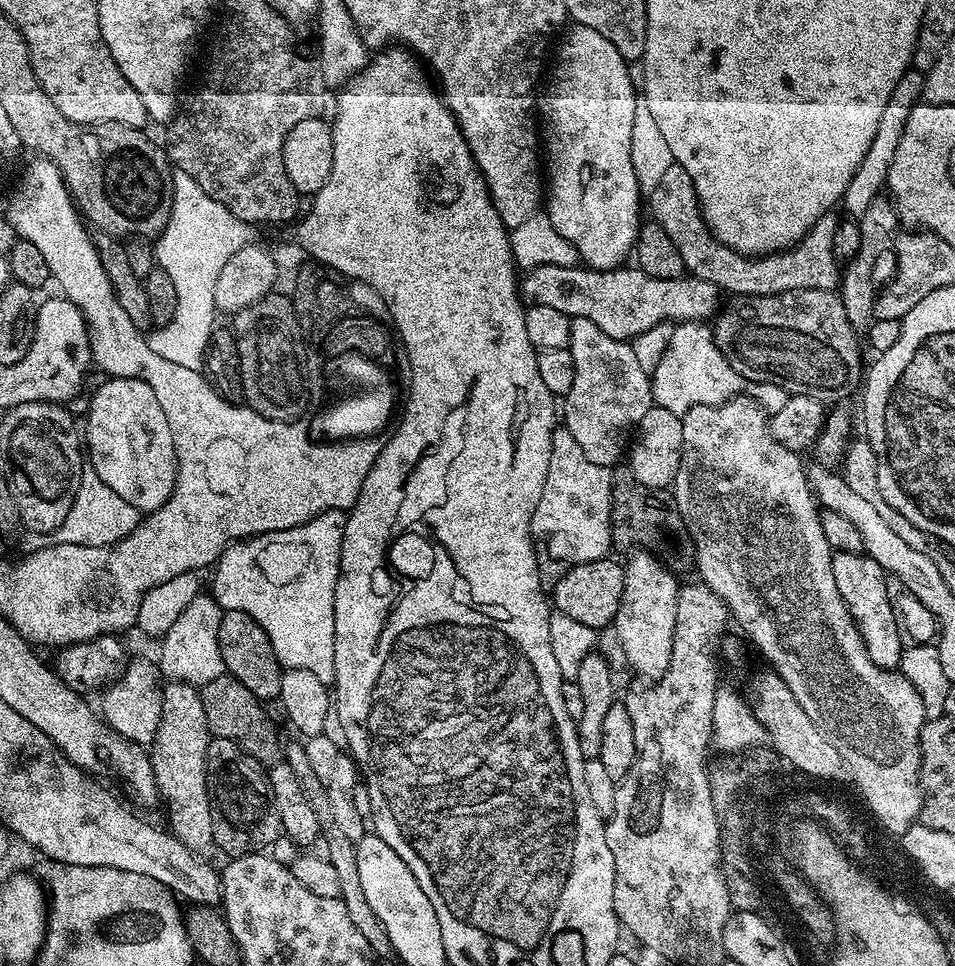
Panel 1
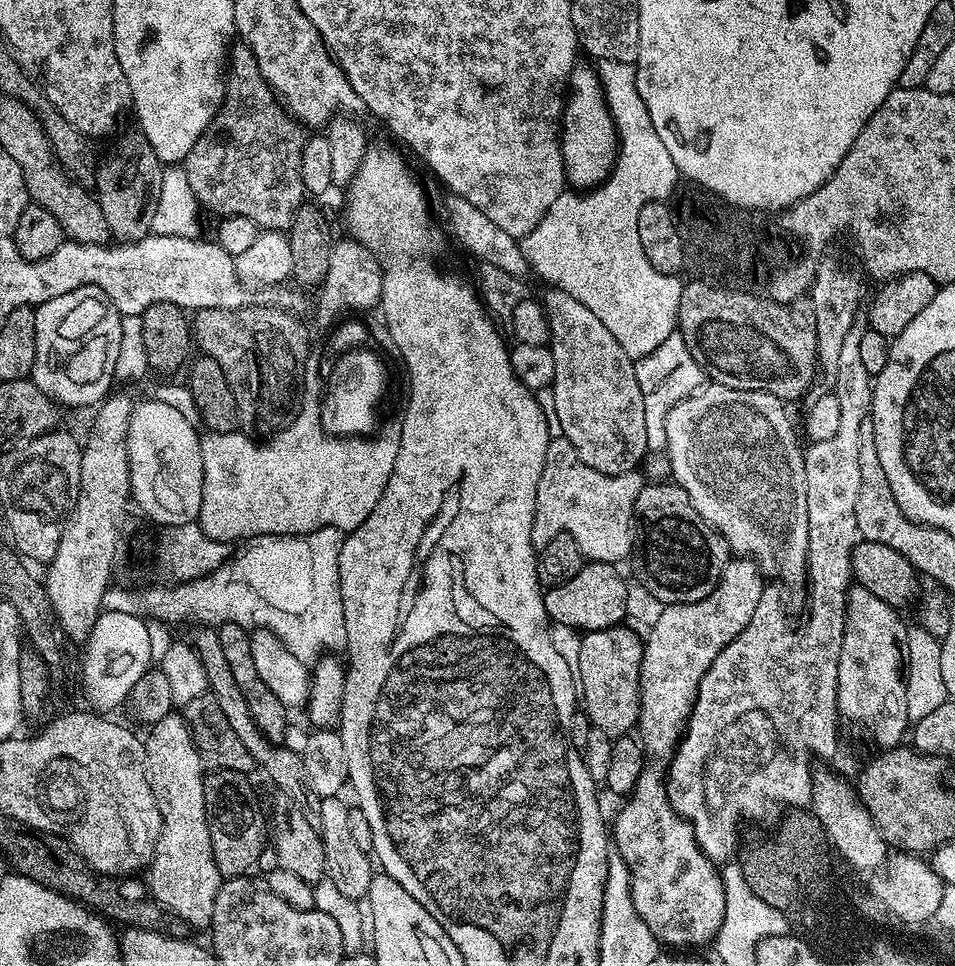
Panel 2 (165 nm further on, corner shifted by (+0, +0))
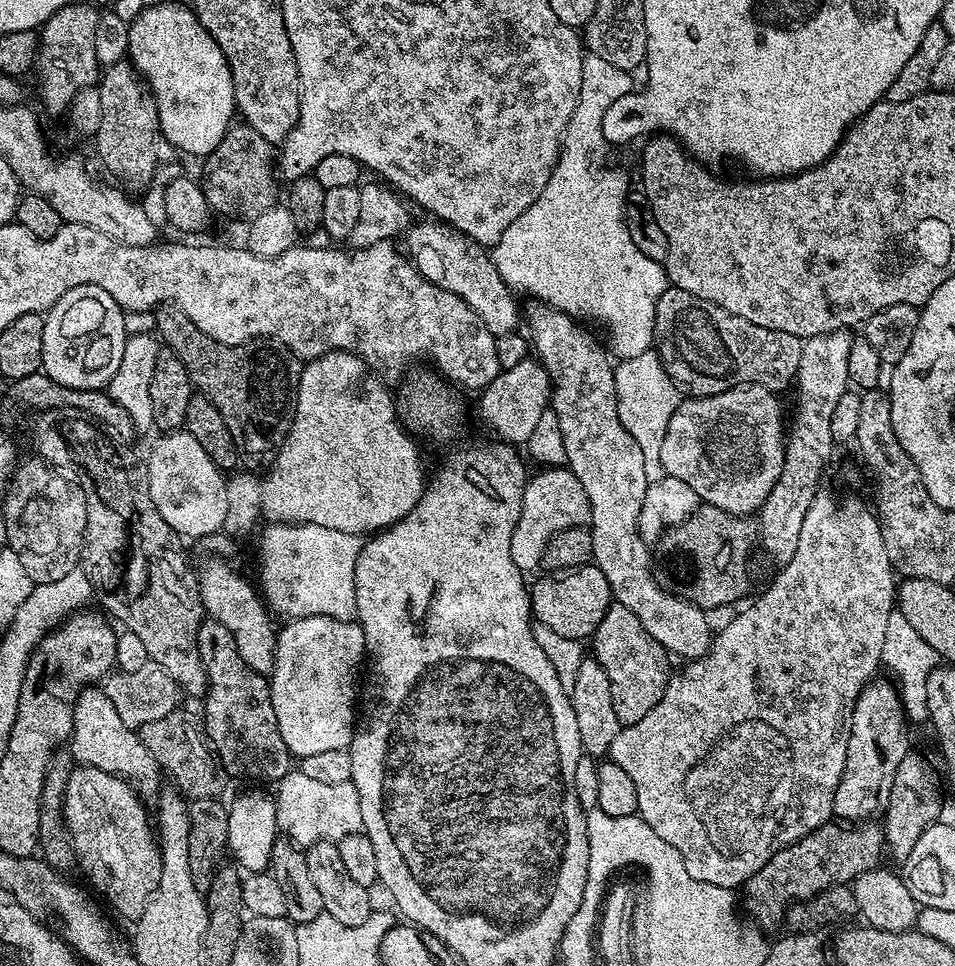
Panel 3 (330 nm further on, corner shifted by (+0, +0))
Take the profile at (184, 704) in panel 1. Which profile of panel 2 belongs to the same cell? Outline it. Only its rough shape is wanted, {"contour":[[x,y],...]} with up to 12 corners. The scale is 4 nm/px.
{"contour":[[180,714],[147,729],[151,899],[207,929],[222,877],[205,765]]}

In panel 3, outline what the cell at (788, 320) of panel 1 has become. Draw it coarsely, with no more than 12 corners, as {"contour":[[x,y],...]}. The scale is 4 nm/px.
{"contour":[[669,286],[654,351],[692,396],[796,379],[804,340]]}

